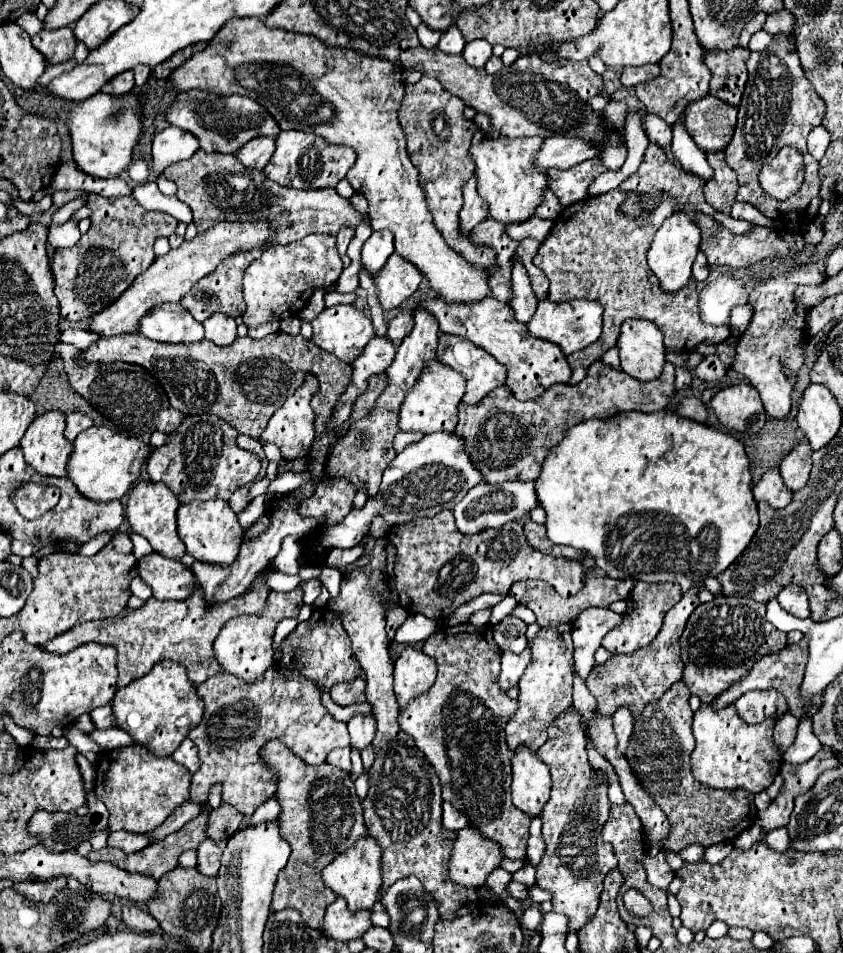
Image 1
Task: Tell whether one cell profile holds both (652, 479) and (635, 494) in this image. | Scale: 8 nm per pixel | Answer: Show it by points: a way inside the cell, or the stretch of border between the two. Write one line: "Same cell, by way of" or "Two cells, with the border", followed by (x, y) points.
Same cell, by way of (642, 485)

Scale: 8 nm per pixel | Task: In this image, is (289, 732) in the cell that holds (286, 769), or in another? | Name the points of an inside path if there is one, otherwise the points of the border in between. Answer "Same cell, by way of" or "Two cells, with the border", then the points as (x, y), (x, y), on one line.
Two cells, with the border (276, 795), (278, 775), (275, 775), (270, 770), (270, 767), (261, 757), (262, 748), (267, 743), (275, 739), (279, 740), (306, 764), (314, 766)

